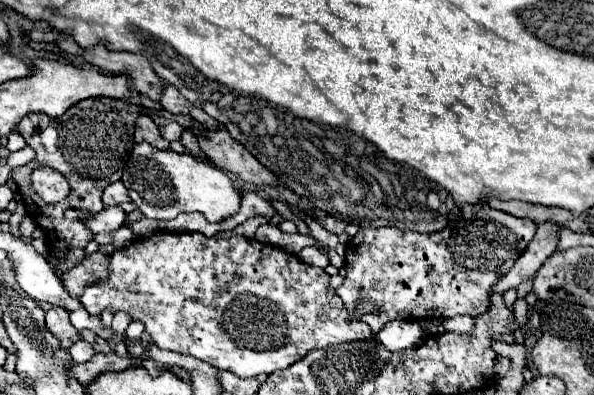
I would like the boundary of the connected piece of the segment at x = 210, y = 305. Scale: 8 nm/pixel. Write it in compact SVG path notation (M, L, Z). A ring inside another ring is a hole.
M156 232L146 240L136 240L132 242L126 250L114 252L110 256L110 276L102 282L96 282L92 286L86 286L80 302L84 304L84 308L88 310L88 314L100 314L104 308L112 308L112 312L124 310L130 312L134 320L140 320L146 326L146 332L152 336L154 344L160 346L162 350L172 350L178 354L188 354L194 356L198 360L204 360L208 364L212 364L214 368L220 370L232 370L234 374L248 378L248 376L258 376L258 374L272 374L276 370L284 370L288 366L292 366L294 362L298 362L300 358L304 358L308 352L316 350L316 348L326 348L326 346L336 346L342 342L360 342L360 340L372 340L374 334L368 328L368 324L364 324L362 320L348 320L346 318L346 310L340 302L340 298L336 296L336 292L330 288L330 276L316 266L310 266L306 262L302 262L298 256L288 254L286 250L278 248L278 246L270 246L270 244L262 244L254 238L246 238L246 236L230 236L230 238L222 238L222 236L212 236L206 238L200 232Z

